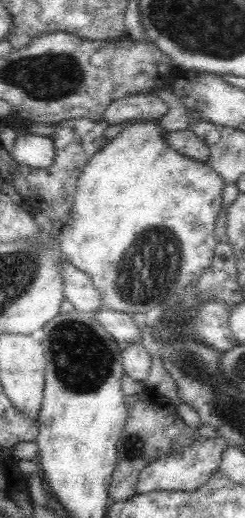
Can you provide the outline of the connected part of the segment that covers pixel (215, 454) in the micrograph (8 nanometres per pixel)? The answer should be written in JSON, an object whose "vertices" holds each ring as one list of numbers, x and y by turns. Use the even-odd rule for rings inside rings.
{"vertices":[[198,437,192,444,185,446,181,451,160,456,154,462,151,462,146,468,140,471,136,491,138,494,148,494,149,492,160,492,170,490,196,490,204,482,210,480,210,476,219,470,222,452,226,450,226,441,224,438]]}

